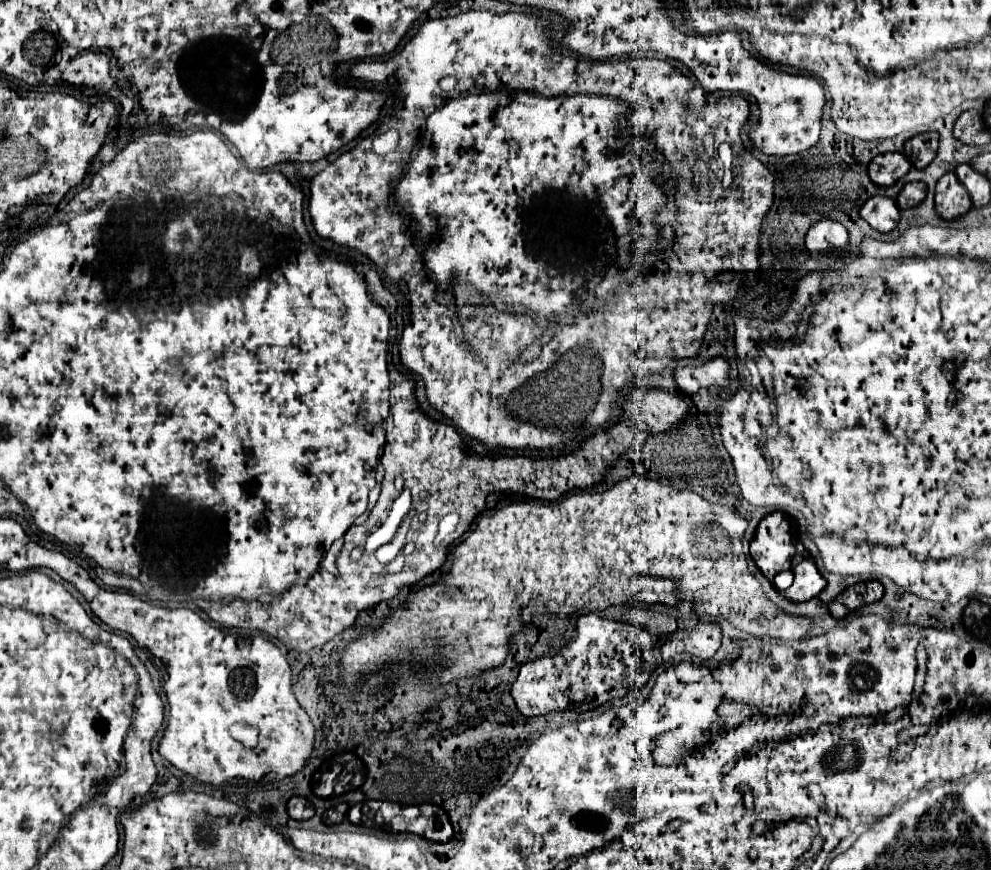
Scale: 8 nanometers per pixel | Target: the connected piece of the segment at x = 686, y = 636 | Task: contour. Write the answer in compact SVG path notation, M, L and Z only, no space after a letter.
M704 623L690 633L680 633L680 641L682 649L688 651L690 655L696 655L700 659L710 659L720 649L722 633L716 625Z

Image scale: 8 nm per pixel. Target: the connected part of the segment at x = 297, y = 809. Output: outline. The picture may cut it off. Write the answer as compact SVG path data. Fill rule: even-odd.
M292 797L288 801L288 815L292 819L296 819L296 821L310 819L314 815L314 807L312 807L312 803L306 797Z

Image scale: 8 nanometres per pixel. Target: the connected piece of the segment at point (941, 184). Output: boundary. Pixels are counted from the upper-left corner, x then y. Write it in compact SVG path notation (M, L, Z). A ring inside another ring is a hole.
M946 173L936 183L936 203L942 219L954 219L972 207L966 187L958 183L958 177L954 173Z

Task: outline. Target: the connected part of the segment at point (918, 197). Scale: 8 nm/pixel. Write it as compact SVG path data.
M912 181L912 183L906 183L904 189L898 193L896 197L896 205L900 209L908 209L908 207L916 207L918 203L924 201L926 197L926 183L922 181Z

